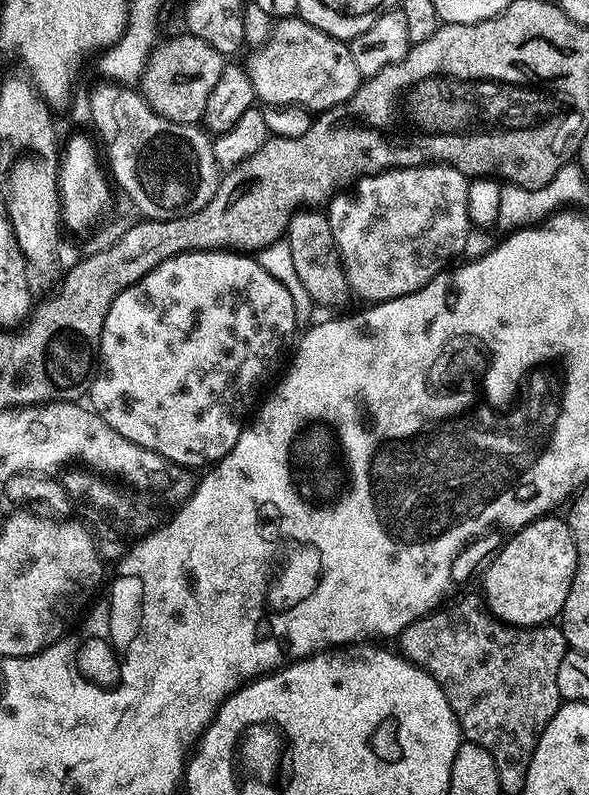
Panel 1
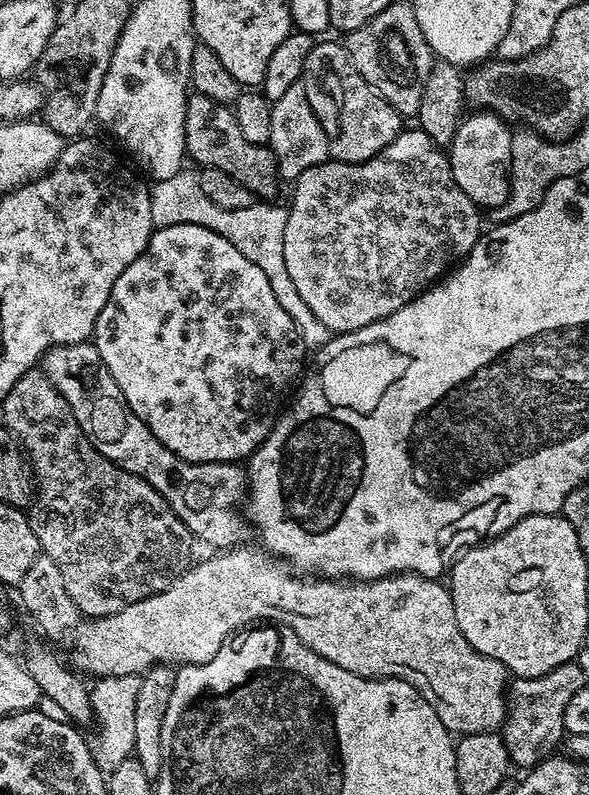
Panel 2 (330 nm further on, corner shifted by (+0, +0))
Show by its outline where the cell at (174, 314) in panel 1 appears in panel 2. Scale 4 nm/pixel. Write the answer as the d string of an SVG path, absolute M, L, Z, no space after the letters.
M175 224L153 231L144 252L134 262L130 262L130 266L122 270L118 282L114 282L114 290L110 290L110 298L106 306L102 306L102 314L98 314L94 343L98 354L102 354L104 367L116 383L117 392L126 398L130 410L138 414L142 422L146 422L146 426L154 434L154 438L162 442L162 446L166 446L181 460L190 460L194 464L247 461L272 432L286 401L293 395L306 368L305 337L294 318L290 318L290 314L282 310L282 302L274 298L270 278L266 278L266 274L262 274L262 270L258 270L258 266L254 266L254 262L250 262L250 258L246 258L246 254L242 254L238 246L234 246L234 242L222 238L222 234L214 234L214 230L206 226L197 224Z

